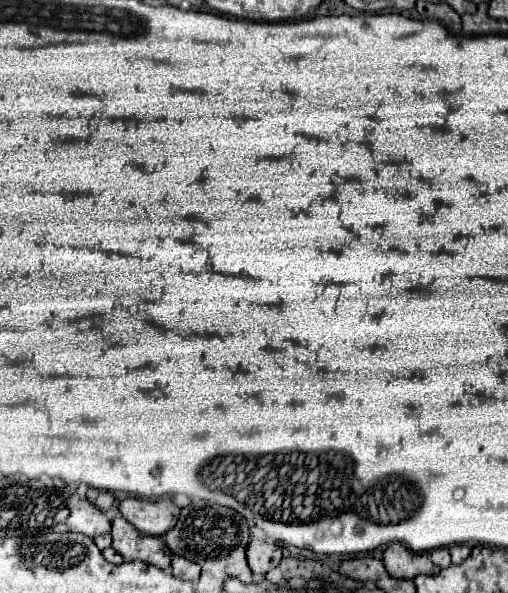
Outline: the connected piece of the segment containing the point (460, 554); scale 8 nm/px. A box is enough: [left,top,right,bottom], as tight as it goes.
[450,545,470,565]

